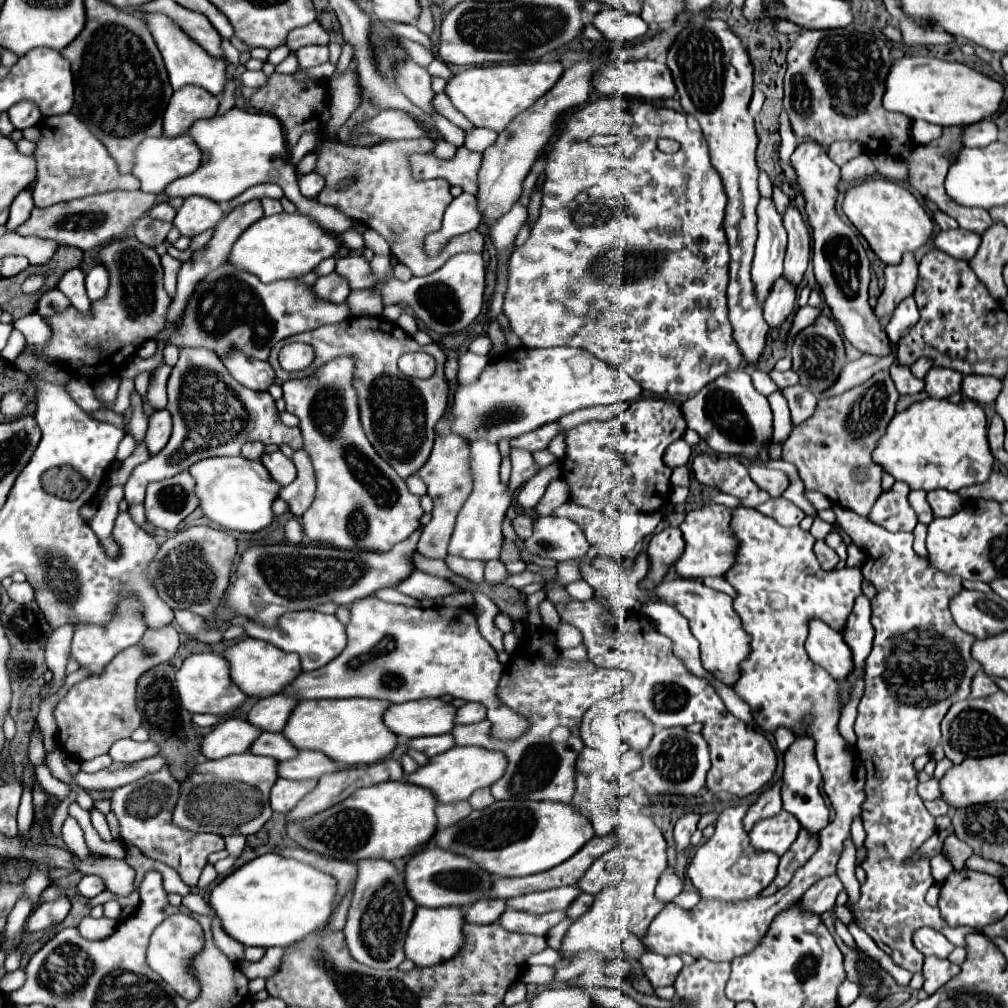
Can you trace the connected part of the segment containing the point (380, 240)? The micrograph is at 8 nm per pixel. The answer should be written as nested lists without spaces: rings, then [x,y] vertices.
[[[366,229],[364,231],[364,243],[366,247],[374,249],[374,253],[380,253],[380,255],[390,255],[390,245],[388,241],[374,229]]]

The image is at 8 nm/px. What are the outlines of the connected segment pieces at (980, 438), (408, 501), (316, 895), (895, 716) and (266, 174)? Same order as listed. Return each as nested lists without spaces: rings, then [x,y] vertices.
[[[924,399],[894,415],[886,435],[874,449],[874,461],[912,489],[960,491],[962,487],[980,485],[992,475],[994,457],[986,433],[984,409],[972,399],[962,399],[960,403]]]
[[[336,357],[324,363],[314,375],[304,379],[290,379],[282,385],[286,411],[300,419],[300,431],[304,437],[304,451],[310,455],[316,471],[316,499],[302,515],[302,527],[306,537],[316,543],[326,543],[338,549],[362,549],[362,551],[390,551],[396,543],[410,537],[420,527],[422,507],[420,497],[412,495],[396,471],[378,457],[360,425],[358,393],[354,389],[354,357]]]
[[[266,853],[224,877],[210,891],[208,905],[220,919],[222,929],[244,947],[288,947],[326,925],[334,889],[336,883],[330,875],[306,863]]]
[[[834,505],[836,521],[850,535],[852,543],[866,553],[866,561],[862,565],[862,573],[876,587],[876,597],[872,599],[872,625],[876,629],[874,647],[866,659],[866,689],[864,697],[858,705],[858,719],[854,723],[858,737],[858,753],[866,763],[868,781],[866,781],[866,811],[862,813],[864,829],[866,829],[866,861],[860,865],[866,871],[866,883],[862,885],[862,897],[852,907],[854,921],[876,941],[876,945],[892,957],[892,961],[910,971],[920,971],[924,955],[914,947],[912,935],[916,929],[928,925],[938,929],[952,945],[966,949],[966,935],[980,933],[978,929],[968,927],[950,927],[936,907],[930,907],[924,901],[926,891],[934,885],[930,873],[930,859],[920,855],[916,861],[912,859],[922,843],[936,833],[934,817],[924,807],[922,799],[916,793],[918,787],[918,771],[914,769],[914,759],[932,753],[936,743],[940,741],[940,721],[952,703],[962,701],[970,695],[970,681],[980,669],[980,663],[972,659],[970,647],[974,643],[972,635],[966,635],[954,621],[948,609],[950,599],[962,591],[962,579],[956,575],[946,575],[934,569],[928,557],[920,557],[912,549],[914,535],[912,533],[890,533],[884,527],[878,527],[868,517],[862,517],[850,509]]]
[[[230,109],[222,115],[214,115],[210,119],[196,121],[188,135],[198,145],[202,153],[208,153],[208,161],[200,165],[194,173],[188,177],[180,177],[172,181],[164,193],[168,199],[172,197],[208,197],[212,201],[232,201],[240,193],[244,193],[248,187],[258,183],[276,183],[282,187],[284,195],[298,207],[298,211],[306,217],[316,219],[316,223],[332,233],[344,233],[354,225],[354,219],[344,215],[340,209],[332,205],[322,205],[316,199],[306,199],[298,191],[298,179],[294,173],[294,165],[290,163],[290,155],[286,149],[282,125],[278,119],[266,113],[248,113],[242,109]]]

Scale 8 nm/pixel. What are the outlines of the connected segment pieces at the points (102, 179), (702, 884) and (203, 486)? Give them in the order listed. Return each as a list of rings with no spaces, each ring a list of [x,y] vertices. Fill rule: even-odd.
[[[72,113],[46,117],[46,121],[40,123],[40,139],[36,141],[34,157],[38,161],[38,175],[32,189],[36,207],[50,207],[60,201],[82,199],[114,189],[140,189],[140,181],[134,175],[118,173],[116,161],[108,155],[106,147],[90,133],[86,123]]]
[[[730,806],[718,817],[714,835],[698,847],[692,863],[688,865],[686,875],[692,885],[704,899],[722,899],[722,901],[742,901],[756,897],[776,875],[778,855],[772,851],[758,851],[748,843],[746,833],[742,831],[742,819],[749,806]]]
[[[208,457],[194,463],[188,471],[196,481],[194,493],[200,501],[200,509],[210,521],[230,531],[250,533],[272,523],[272,501],[278,497],[280,485],[272,481],[270,473],[260,461],[250,461],[244,457]]]

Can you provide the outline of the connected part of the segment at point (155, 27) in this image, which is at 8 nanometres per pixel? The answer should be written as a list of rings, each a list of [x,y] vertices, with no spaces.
[[[144,13],[144,21],[162,53],[170,83],[174,89],[180,89],[184,85],[198,85],[210,91],[212,95],[222,93],[224,83],[226,83],[226,61],[224,59],[214,59],[208,55],[194,39],[190,39],[176,23],[164,13]]]

